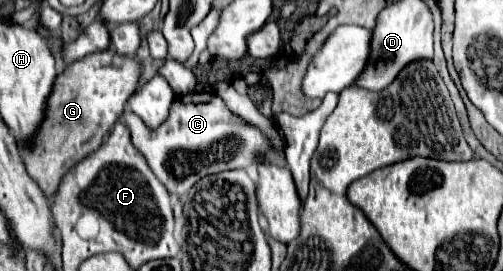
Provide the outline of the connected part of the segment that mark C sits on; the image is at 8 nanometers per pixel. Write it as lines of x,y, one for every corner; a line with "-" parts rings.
189,92
177,96
167,120
157,128
149,128
131,110
121,114
121,122
129,128
133,146
143,154
153,174
161,180
167,192
177,198
183,198
203,176
255,164
255,160
269,148
267,138
255,126
231,114
223,100
211,92

